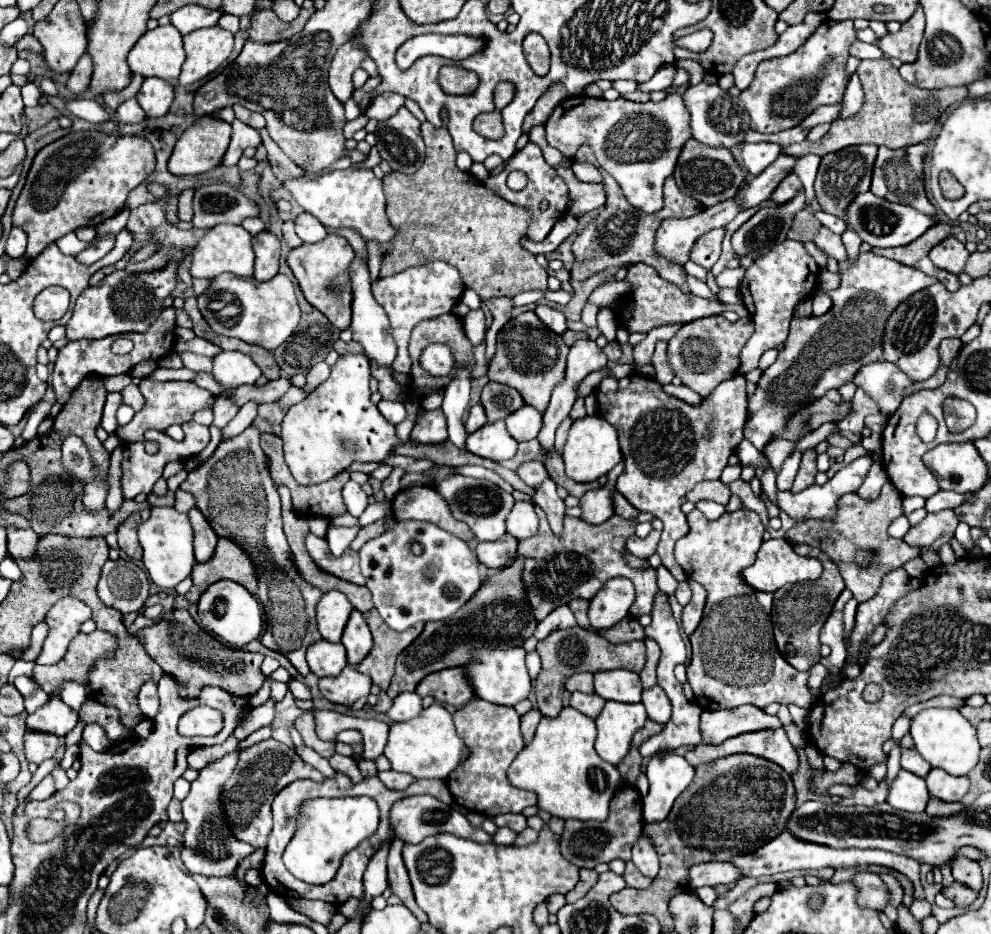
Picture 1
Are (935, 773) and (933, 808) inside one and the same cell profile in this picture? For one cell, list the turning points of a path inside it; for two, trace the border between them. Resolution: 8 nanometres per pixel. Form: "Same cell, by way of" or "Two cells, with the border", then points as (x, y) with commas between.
Two cells, with the border (929, 795), (935, 796), (937, 799), (940, 800), (945, 800), (946, 802), (961, 801)

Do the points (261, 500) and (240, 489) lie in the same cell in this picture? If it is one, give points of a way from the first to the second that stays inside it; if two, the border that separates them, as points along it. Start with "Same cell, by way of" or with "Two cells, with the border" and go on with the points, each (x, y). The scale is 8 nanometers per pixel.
Same cell, by way of (248, 501)

